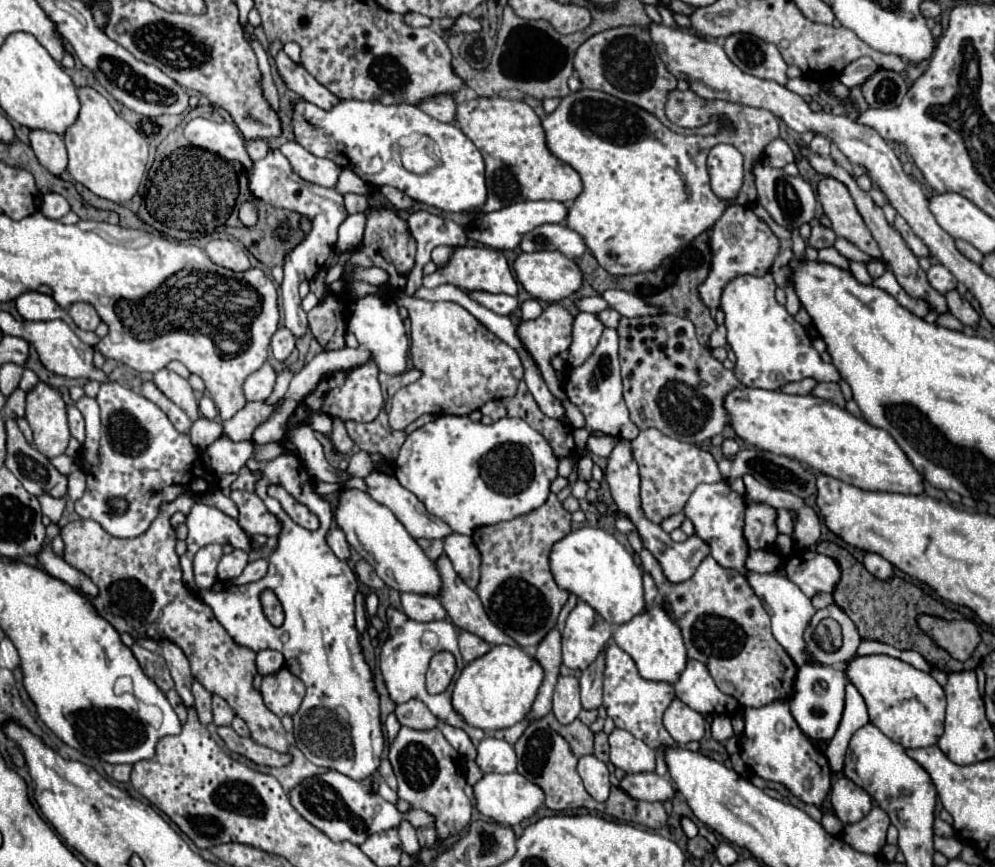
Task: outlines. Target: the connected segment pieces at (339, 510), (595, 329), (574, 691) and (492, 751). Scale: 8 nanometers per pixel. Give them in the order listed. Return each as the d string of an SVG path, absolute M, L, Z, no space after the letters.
M355 488L341 490L335 508L335 522L345 532L349 546L373 566L373 570L389 588L415 594L439 594L441 578L435 562L423 554L419 544L409 536L393 512L387 506L375 502L367 492Z
M581 312L575 316L573 336L571 336L571 346L569 346L569 356L567 356L567 364L571 368L581 366L593 354L603 328L605 326L599 322L595 314Z
M559 676L553 696L553 714L561 724L571 724L581 712L579 680L575 676Z
M489 736L477 746L477 764L483 772L507 774L507 772L515 772L517 756L513 746Z

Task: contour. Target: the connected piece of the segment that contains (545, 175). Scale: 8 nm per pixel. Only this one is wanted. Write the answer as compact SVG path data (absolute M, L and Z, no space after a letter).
M499 96L467 100L457 106L457 126L485 158L489 198L479 210L495 212L523 200L557 200L571 204L581 194L583 182L579 174L549 152L541 118L529 104Z

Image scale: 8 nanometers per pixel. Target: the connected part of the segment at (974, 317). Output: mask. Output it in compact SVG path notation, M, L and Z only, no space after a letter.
M953 290L953 292L949 292L947 296L947 304L949 304L949 312L963 324L963 326L977 326L979 324L979 314L977 314L977 310L963 298L963 296L959 296L957 294L957 290Z

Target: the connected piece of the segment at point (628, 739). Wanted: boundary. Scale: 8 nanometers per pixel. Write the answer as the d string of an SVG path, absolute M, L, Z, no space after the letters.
M615 728L609 734L609 746L609 760L627 774L655 770L655 752L645 742L637 740L631 732Z

